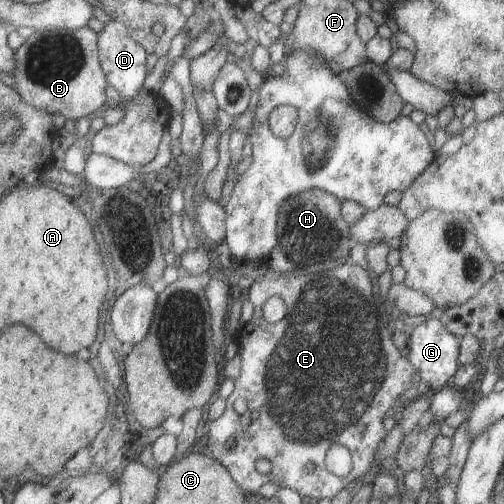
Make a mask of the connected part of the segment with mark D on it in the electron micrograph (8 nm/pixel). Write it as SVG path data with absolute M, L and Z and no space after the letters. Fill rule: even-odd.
M109 19L98 32L98 61L106 75L106 81L117 90L123 99L132 99L140 92L144 78L148 73L145 69L145 54L149 50L141 42L131 39L127 33L127 25L117 19Z

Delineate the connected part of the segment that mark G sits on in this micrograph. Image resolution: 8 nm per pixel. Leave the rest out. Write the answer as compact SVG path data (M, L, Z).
M431 317L427 322L420 323L408 334L406 340L408 351L407 360L420 376L416 390L419 395L431 397L446 384L457 371L458 342L453 334L443 329L443 324L438 319Z

